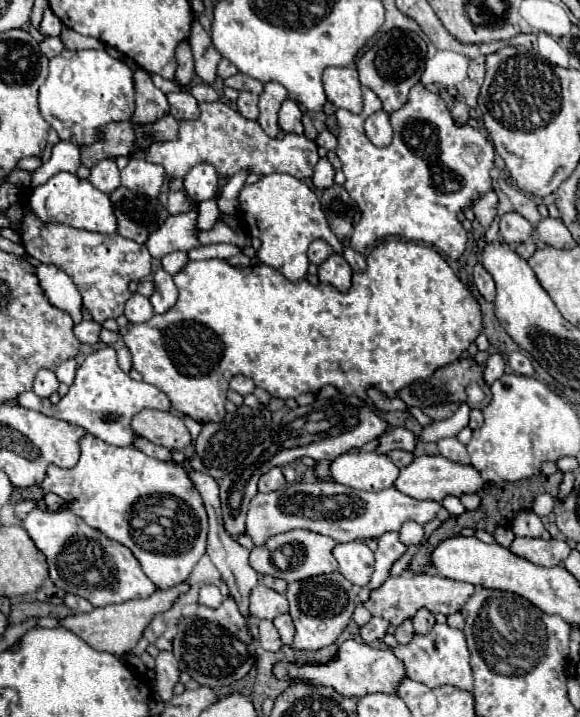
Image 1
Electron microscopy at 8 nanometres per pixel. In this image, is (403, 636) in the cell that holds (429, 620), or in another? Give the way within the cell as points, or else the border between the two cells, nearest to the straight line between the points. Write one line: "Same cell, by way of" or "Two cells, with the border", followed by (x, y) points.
Two cells, with the border (412, 618), (412, 624), (415, 633)

